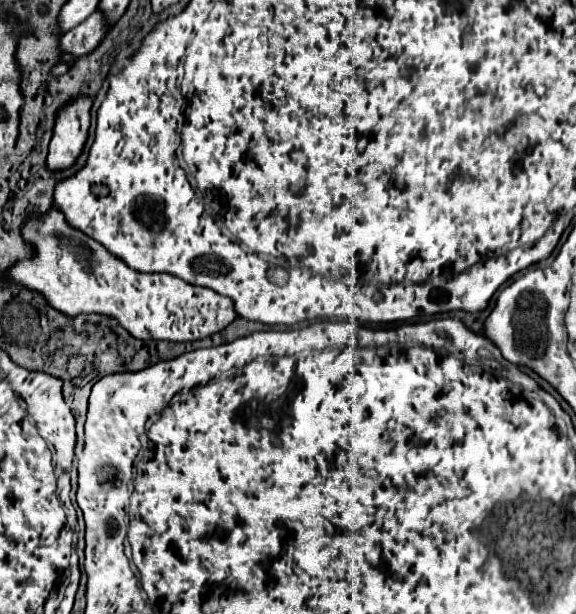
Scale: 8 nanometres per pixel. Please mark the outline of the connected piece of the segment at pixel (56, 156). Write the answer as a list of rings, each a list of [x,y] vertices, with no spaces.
[[[75,98],[75,102],[59,110],[47,156],[47,168],[51,172],[71,168],[81,156],[91,124],[89,110],[91,98]]]

